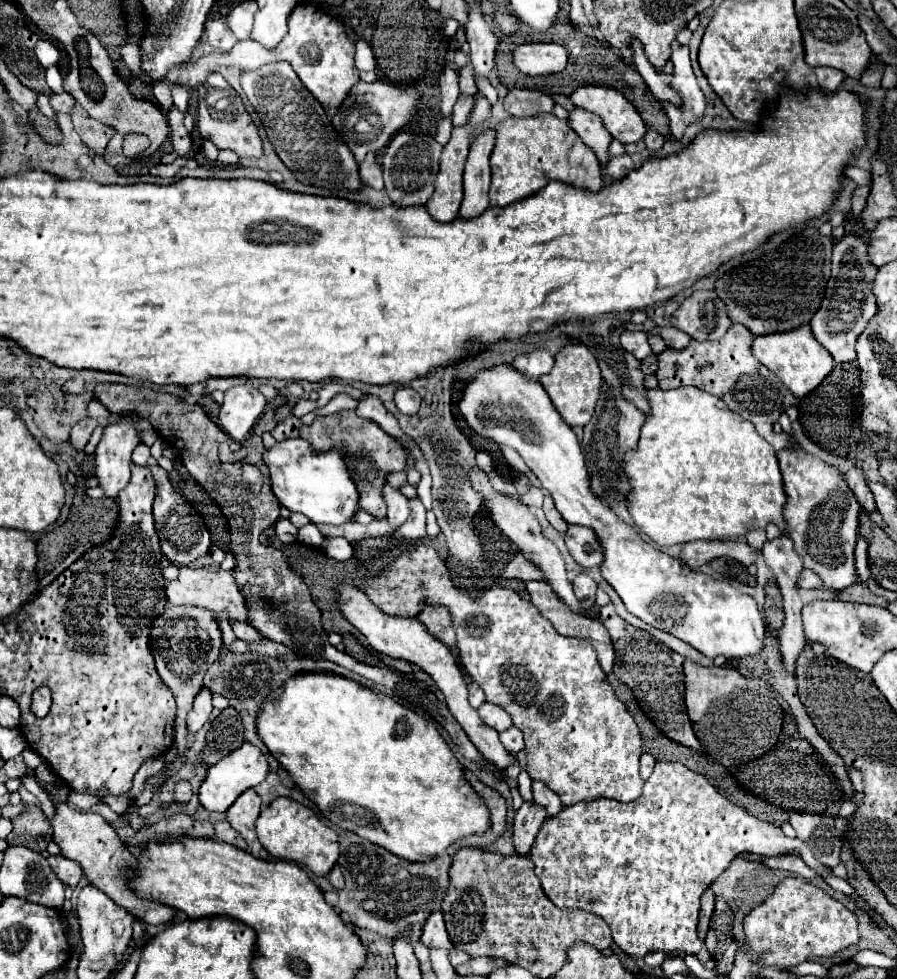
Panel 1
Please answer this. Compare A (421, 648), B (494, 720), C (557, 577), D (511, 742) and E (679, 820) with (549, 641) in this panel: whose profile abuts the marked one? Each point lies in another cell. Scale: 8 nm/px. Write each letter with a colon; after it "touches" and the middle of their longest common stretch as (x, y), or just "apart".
A: touches (381, 609)
B: touches (502, 709)
C: apart
D: touches (522, 734)
E: touches (608, 798)

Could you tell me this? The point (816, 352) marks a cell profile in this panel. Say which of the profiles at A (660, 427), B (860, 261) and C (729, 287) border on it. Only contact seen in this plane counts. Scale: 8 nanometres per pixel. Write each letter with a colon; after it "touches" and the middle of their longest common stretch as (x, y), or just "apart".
A: apart
B: touches (821, 343)
C: touches (781, 332)

